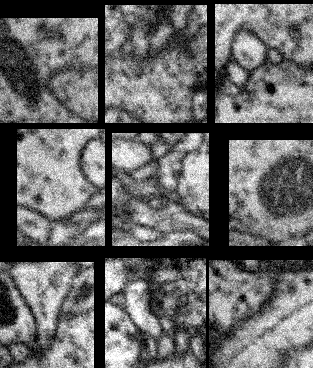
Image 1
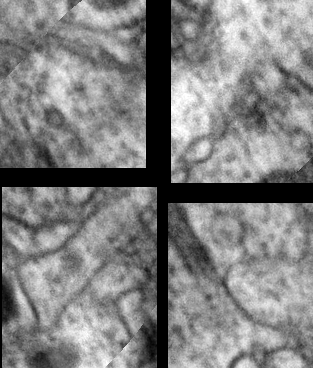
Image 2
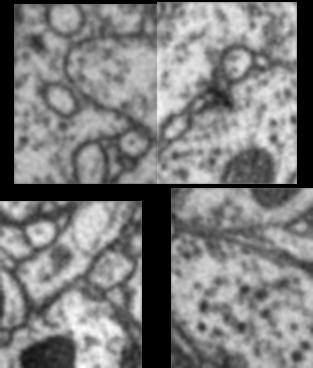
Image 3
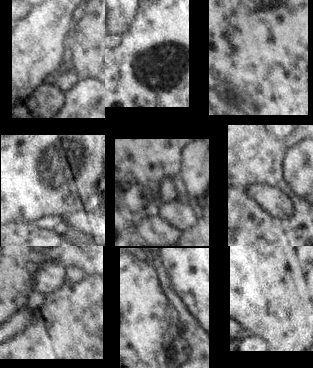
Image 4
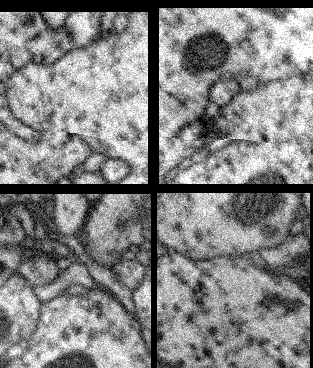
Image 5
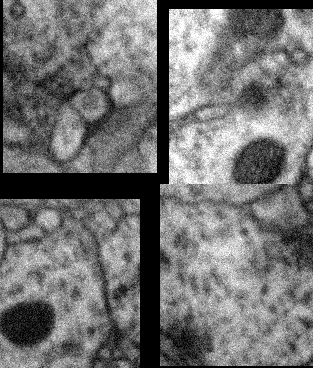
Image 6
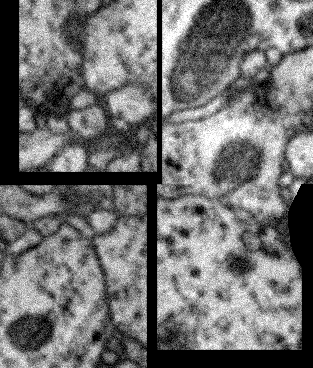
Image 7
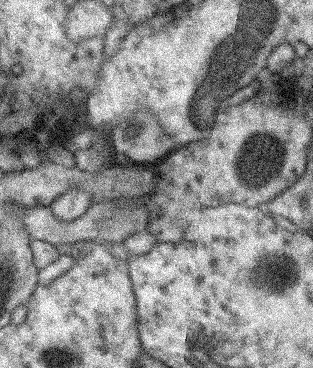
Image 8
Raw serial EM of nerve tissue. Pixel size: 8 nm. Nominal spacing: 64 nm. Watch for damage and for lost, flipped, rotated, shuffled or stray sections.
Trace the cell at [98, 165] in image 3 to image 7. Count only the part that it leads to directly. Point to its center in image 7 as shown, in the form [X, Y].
[70, 164]

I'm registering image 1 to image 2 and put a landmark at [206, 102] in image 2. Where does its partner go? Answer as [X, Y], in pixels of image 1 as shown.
[186, 85]

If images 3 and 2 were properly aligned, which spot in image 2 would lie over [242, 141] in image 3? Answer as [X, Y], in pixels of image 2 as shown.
[272, 164]

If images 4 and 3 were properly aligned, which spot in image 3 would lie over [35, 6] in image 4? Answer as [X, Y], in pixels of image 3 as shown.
[135, 155]

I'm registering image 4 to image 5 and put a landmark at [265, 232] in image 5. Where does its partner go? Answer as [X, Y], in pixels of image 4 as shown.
[66, 198]

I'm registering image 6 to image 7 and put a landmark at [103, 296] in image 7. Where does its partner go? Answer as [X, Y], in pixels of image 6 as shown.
[101, 293]

